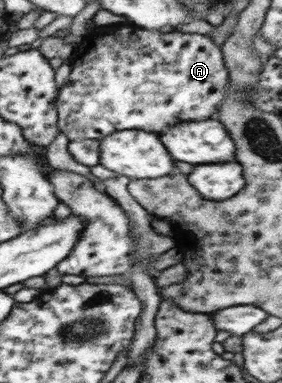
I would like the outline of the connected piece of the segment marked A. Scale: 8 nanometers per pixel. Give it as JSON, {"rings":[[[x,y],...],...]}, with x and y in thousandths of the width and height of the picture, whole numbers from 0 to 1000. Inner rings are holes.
{"rings":[[[383,68],[344,70],[326,78],[312,104],[273,117],[252,141],[248,167],[255,175],[238,217],[206,243],[199,287],[206,290],[206,334],[238,352],[241,363],[365,363],[376,352],[394,352],[411,342],[493,337],[500,342],[535,342],[535,347],[571,347],[592,329],[635,324],[652,316],[720,316],[741,311],[762,290],[770,269],[801,253],[812,222],[809,175],[798,170],[787,128],[755,110],[734,91],[642,86],[613,78],[606,86],[571,86],[564,78],[521,78],[479,70]]]}

